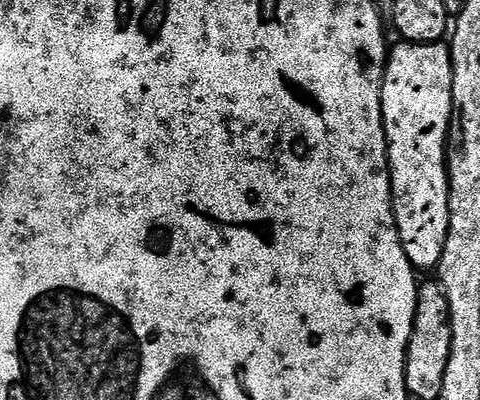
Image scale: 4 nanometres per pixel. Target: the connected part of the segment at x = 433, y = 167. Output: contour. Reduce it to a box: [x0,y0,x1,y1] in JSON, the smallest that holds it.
[382,42,454,270]

